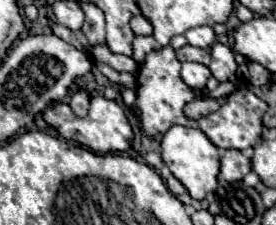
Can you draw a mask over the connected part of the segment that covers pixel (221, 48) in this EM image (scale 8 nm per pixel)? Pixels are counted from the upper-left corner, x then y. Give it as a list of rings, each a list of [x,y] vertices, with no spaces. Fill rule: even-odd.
[[[213,43],[211,45],[211,57],[213,59],[211,59],[209,69],[211,69],[213,77],[219,83],[235,81],[235,77],[237,77],[237,63],[233,59],[231,49],[227,45],[223,45],[223,43]]]

